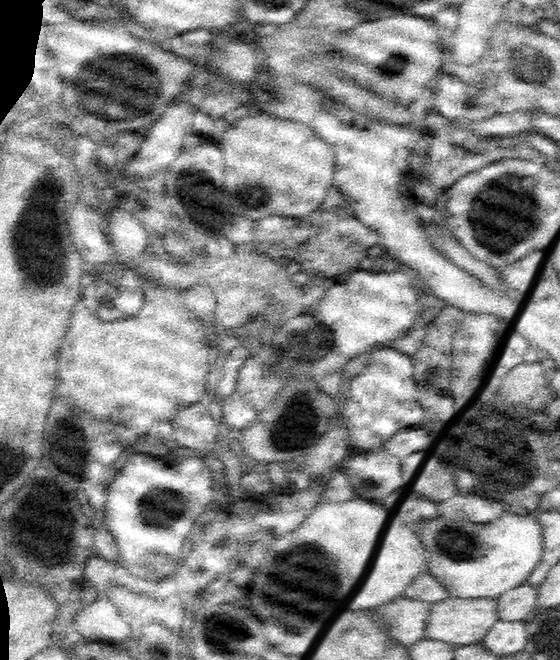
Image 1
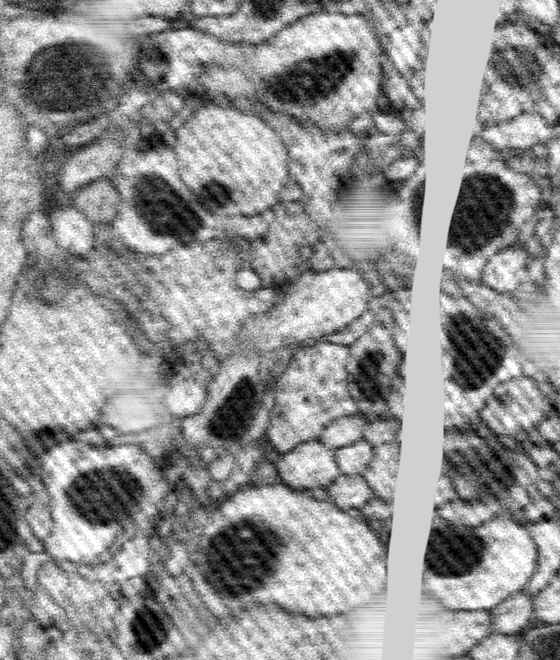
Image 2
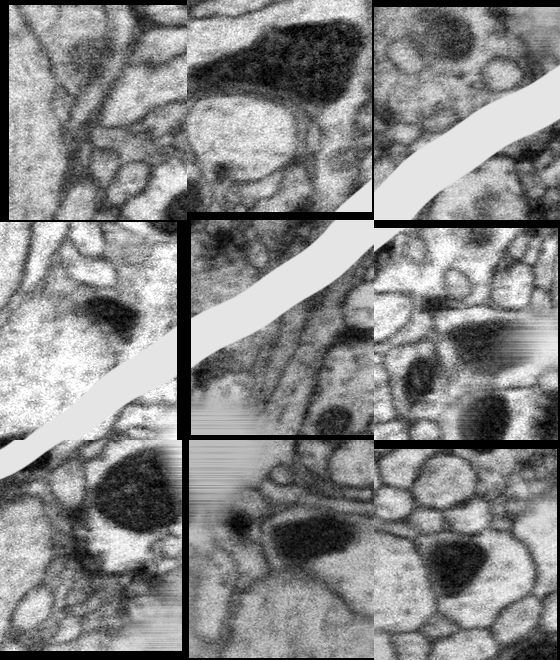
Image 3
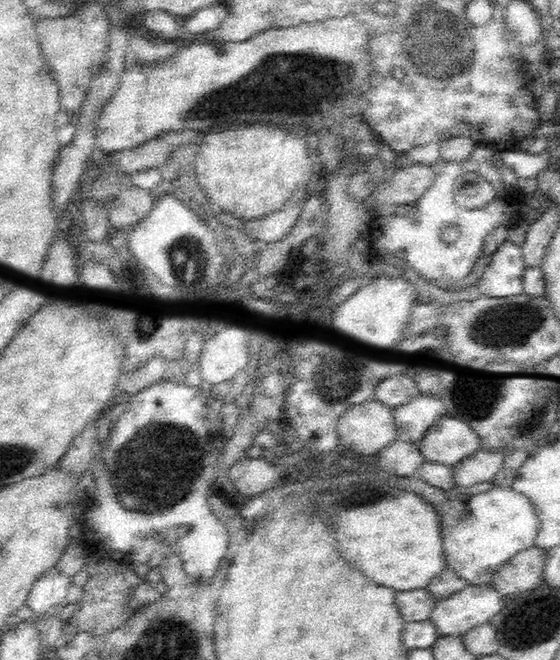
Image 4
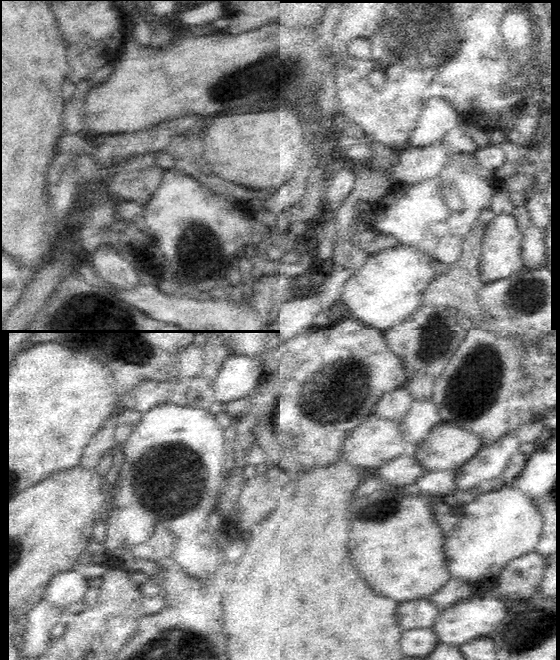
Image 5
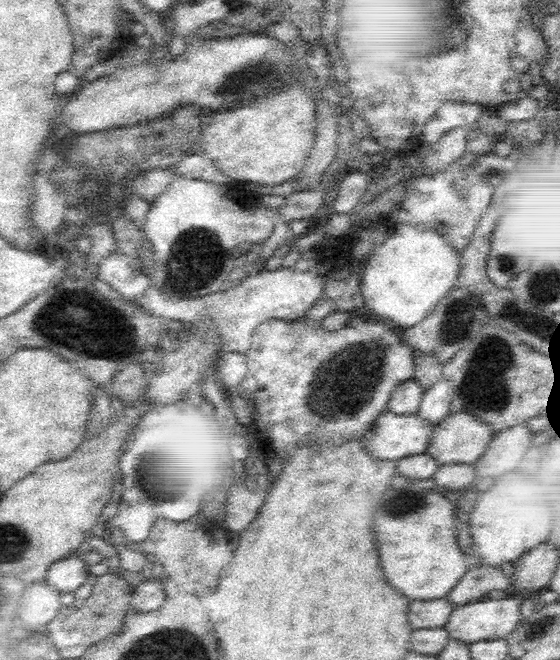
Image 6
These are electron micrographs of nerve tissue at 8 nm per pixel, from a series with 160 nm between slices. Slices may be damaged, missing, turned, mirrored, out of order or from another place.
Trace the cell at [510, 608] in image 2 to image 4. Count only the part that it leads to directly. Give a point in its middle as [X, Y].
[521, 574]

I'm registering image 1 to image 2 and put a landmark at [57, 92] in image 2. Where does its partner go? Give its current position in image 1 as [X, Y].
[109, 100]

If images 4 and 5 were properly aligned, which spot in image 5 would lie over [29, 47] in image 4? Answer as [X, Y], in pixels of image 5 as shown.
[33, 36]

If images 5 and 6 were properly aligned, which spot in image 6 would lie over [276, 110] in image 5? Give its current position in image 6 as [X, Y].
[275, 109]

